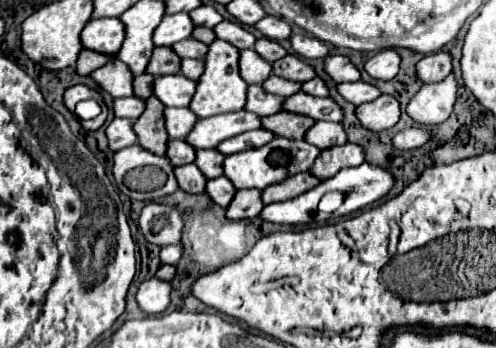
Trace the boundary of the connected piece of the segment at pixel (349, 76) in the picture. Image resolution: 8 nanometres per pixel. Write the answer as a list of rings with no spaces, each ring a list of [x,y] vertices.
[[[328,55],[324,59],[324,71],[336,81],[336,83],[344,83],[344,81],[356,81],[358,79],[358,69],[342,55]]]

